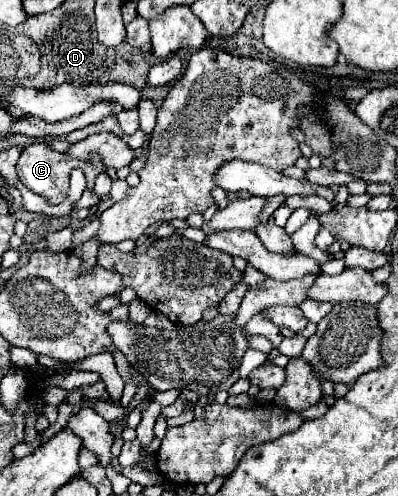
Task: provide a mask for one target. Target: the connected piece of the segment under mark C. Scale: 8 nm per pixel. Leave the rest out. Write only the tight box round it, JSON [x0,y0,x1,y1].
[16,143,104,205]

